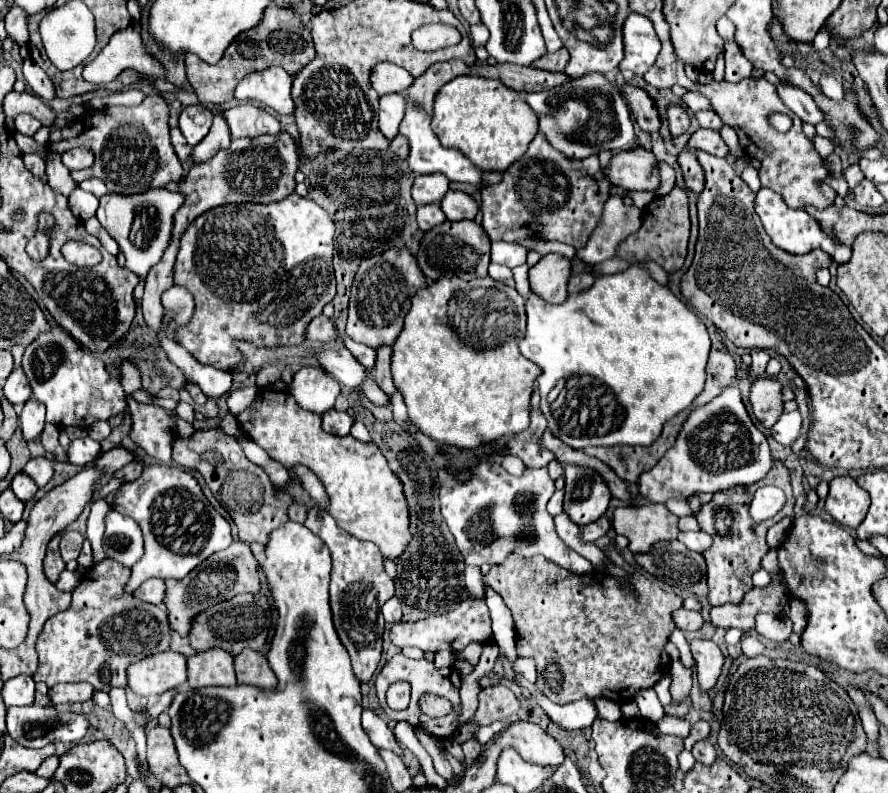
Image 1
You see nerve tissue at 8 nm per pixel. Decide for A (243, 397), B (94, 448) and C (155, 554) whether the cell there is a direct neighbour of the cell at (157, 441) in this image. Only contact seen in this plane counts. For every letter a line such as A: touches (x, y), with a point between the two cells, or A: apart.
A: apart
B: apart
C: touches (162, 464)

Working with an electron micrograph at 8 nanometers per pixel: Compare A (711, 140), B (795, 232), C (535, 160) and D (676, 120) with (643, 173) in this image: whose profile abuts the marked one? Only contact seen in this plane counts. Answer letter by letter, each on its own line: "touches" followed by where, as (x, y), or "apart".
A: apart
B: apart
C: touches (609, 181)
D: apart

